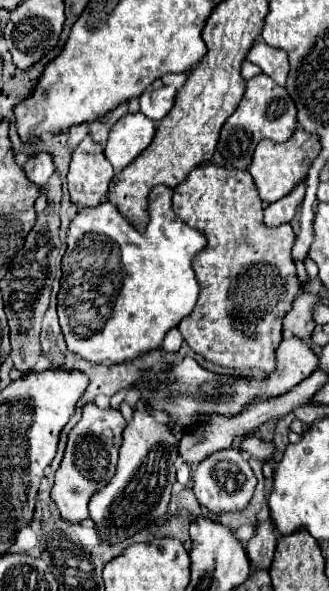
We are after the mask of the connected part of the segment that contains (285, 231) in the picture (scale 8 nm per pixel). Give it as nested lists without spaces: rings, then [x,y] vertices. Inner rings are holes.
[[[202,165],[202,167],[196,167],[194,171],[190,171],[188,179],[182,181],[178,187],[174,187],[174,199],[172,199],[172,209],[174,213],[192,229],[200,231],[204,237],[206,237],[206,247],[200,249],[200,253],[194,255],[192,259],[192,269],[196,273],[196,279],[198,279],[198,285],[200,285],[200,297],[198,297],[198,303],[194,305],[192,313],[188,317],[184,317],[184,321],[180,321],[178,329],[184,337],[184,341],[198,353],[202,355],[206,361],[214,363],[214,365],[220,365],[220,367],[228,367],[228,369],[234,369],[238,371],[240,375],[248,375],[248,373],[274,373],[276,371],[276,349],[278,345],[282,343],[282,321],[284,321],[284,315],[292,309],[296,297],[300,293],[306,291],[306,283],[300,283],[298,277],[296,277],[296,265],[292,261],[292,247],[294,247],[294,241],[296,241],[296,235],[290,227],[290,223],[284,223],[276,229],[268,229],[263,223],[263,208],[262,200],[258,196],[258,191],[254,184],[254,179],[248,171],[236,171],[236,169],[228,169],[228,167],[218,167],[218,165]]]

